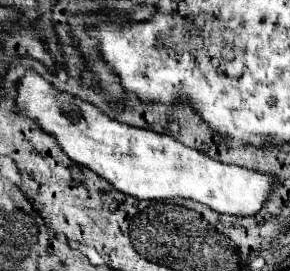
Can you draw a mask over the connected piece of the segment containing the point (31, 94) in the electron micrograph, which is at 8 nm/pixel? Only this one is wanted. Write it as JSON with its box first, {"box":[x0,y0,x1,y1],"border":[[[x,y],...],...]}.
{"box":[16,70,274,216],"border":[[[28,70],[18,84],[16,108],[24,118],[32,118],[50,134],[72,162],[88,166],[116,186],[116,190],[138,200],[190,198],[220,214],[252,216],[266,202],[274,184],[272,176],[212,160],[206,154],[180,144],[170,134],[156,134],[152,130],[116,122],[96,106],[66,92],[58,92],[34,70]]]}

